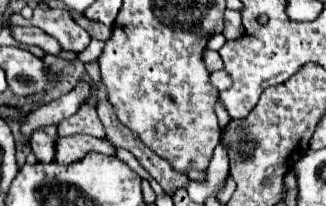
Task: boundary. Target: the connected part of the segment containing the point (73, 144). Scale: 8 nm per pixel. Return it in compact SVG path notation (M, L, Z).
M73 135L71 139L61 139L57 143L57 163L71 165L81 161L89 153L115 155L115 147L107 139L95 139L91 135Z

